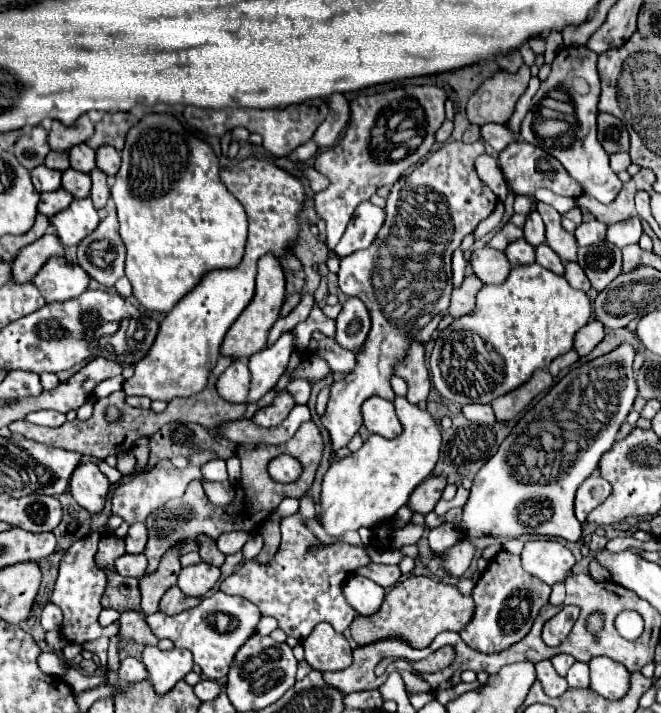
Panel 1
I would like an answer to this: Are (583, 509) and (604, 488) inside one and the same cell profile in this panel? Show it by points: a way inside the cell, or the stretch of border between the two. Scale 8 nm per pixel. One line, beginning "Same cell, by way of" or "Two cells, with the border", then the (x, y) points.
Same cell, by way of (586, 507)

